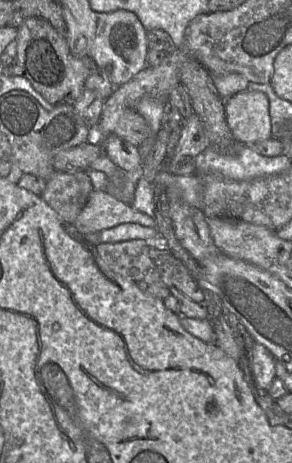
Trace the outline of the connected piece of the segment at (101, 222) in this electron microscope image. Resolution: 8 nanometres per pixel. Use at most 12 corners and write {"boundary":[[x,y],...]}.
{"boundary":[[93,190],[74,227],[81,235],[155,220]]}

